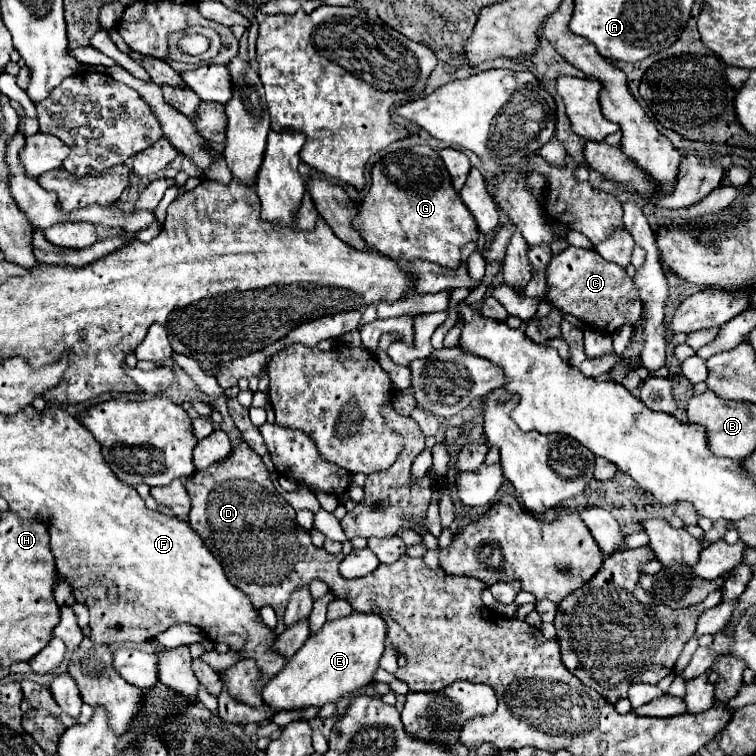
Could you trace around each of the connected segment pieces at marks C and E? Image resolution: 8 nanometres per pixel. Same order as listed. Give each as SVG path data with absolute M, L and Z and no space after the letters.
M568 246L546 266L546 284L546 302L608 334L624 324L634 324L642 312L640 292L636 292L634 280L628 278L624 268L606 262L596 250Z
M352 612L346 618L326 622L324 628L310 636L306 644L286 662L286 666L262 688L262 700L272 712L280 710L304 710L304 708L322 708L328 702L336 702L338 698L350 696L350 692L366 686L372 682L372 674L378 668L380 656L384 652L384 638L386 638L386 626L384 620L378 614L360 614Z

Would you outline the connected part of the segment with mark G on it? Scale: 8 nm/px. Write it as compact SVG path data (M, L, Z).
M414 146L414 148L408 148L408 150L394 150L394 152L388 152L386 156L382 156L378 162L374 162L372 166L372 186L368 190L368 194L364 196L364 200L360 202L360 208L358 208L358 214L356 218L352 220L354 228L360 232L360 236L366 240L366 244L374 250L378 250L380 254L384 256L392 256L394 260L428 260L428 262L436 262L440 264L442 268L458 268L460 266L460 250L466 242L476 242L478 240L478 232L476 232L476 220L468 208L464 208L458 192L452 188L452 182L450 182L450 176L448 176L448 170L444 166L444 162L440 160L440 156L430 148L430 146Z

